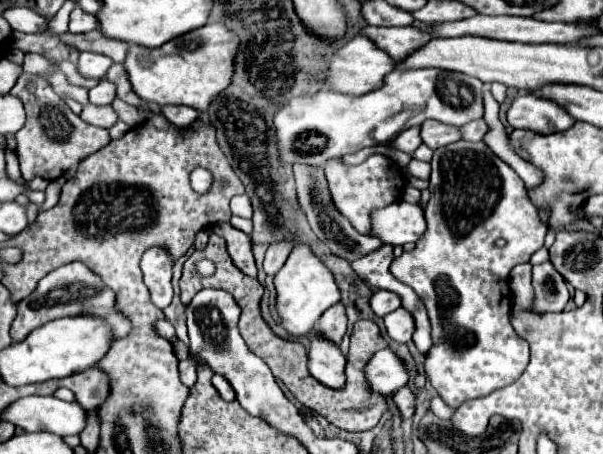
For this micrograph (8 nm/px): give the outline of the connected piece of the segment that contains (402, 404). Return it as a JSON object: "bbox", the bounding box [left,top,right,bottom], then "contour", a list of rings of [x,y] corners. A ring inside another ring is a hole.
{"bbox":[394,386,416,418],"contour":[[[402,386],[396,394],[394,394],[394,402],[400,408],[404,418],[410,418],[414,414],[416,408],[416,392],[410,386]]]}

